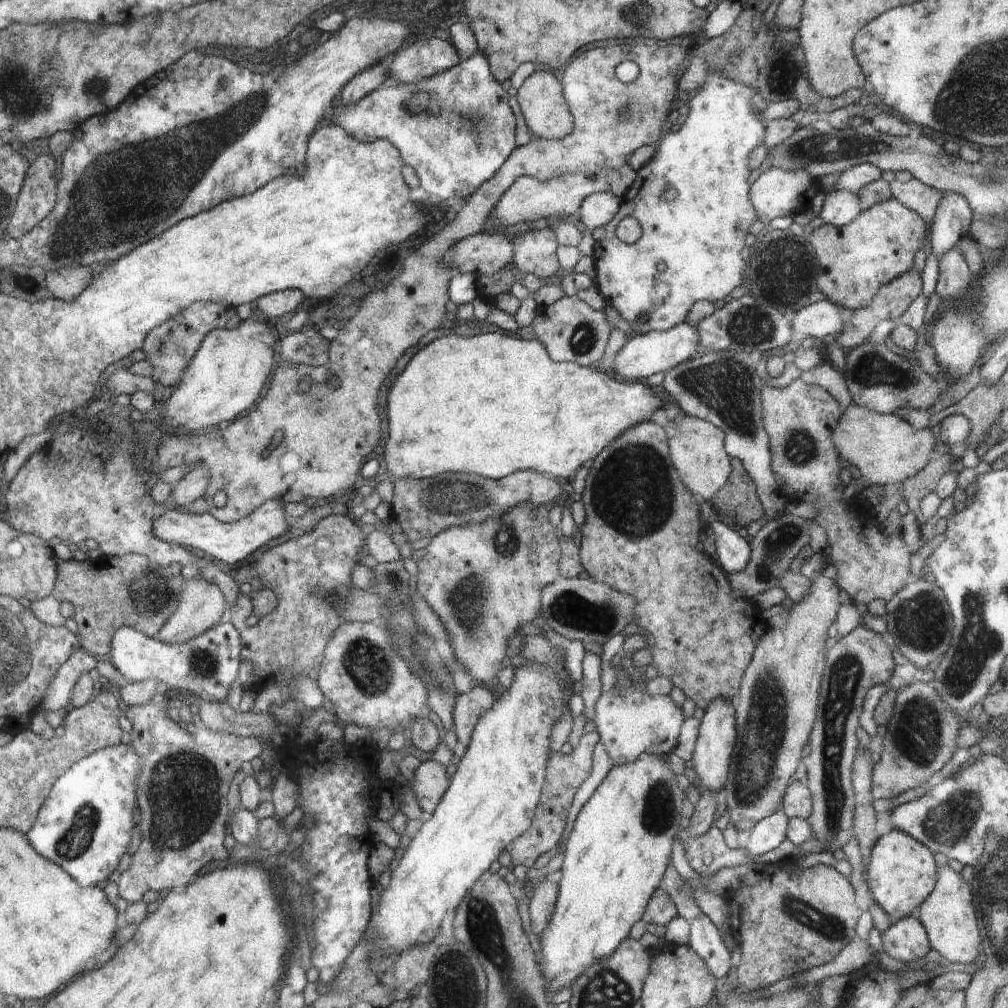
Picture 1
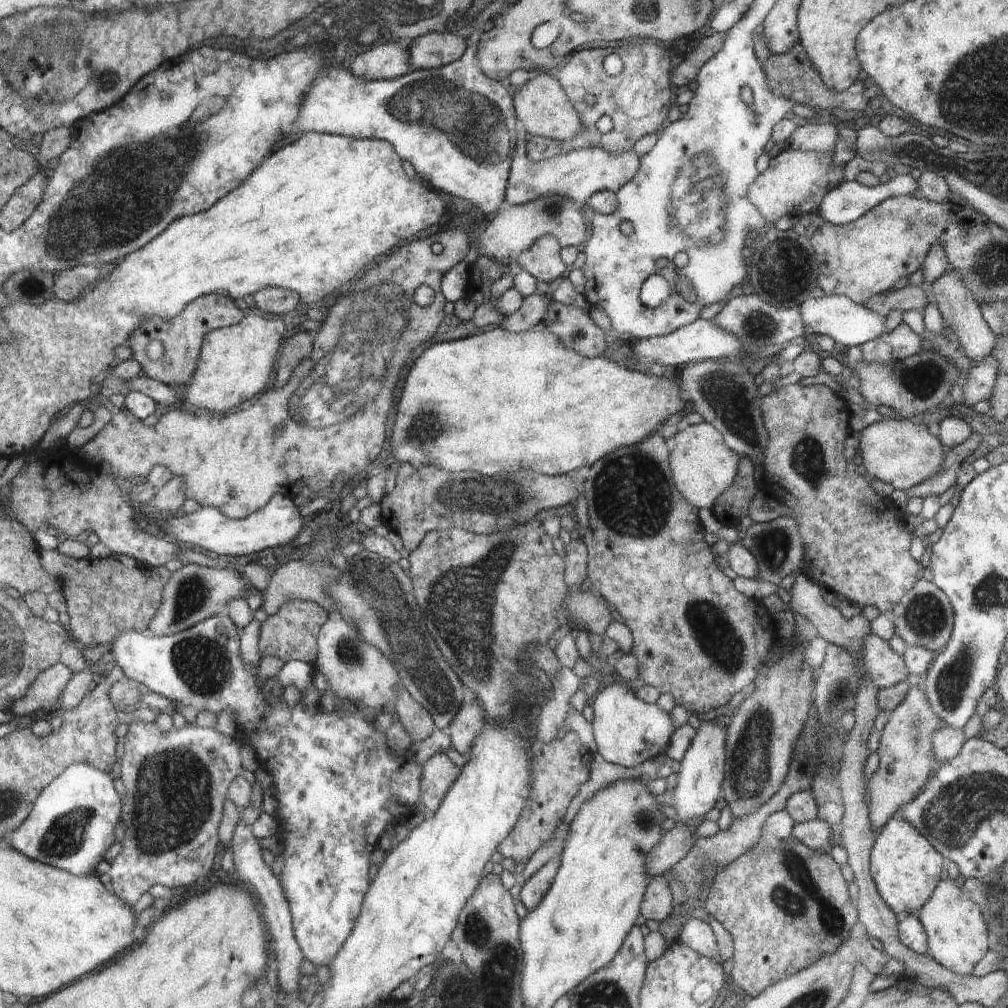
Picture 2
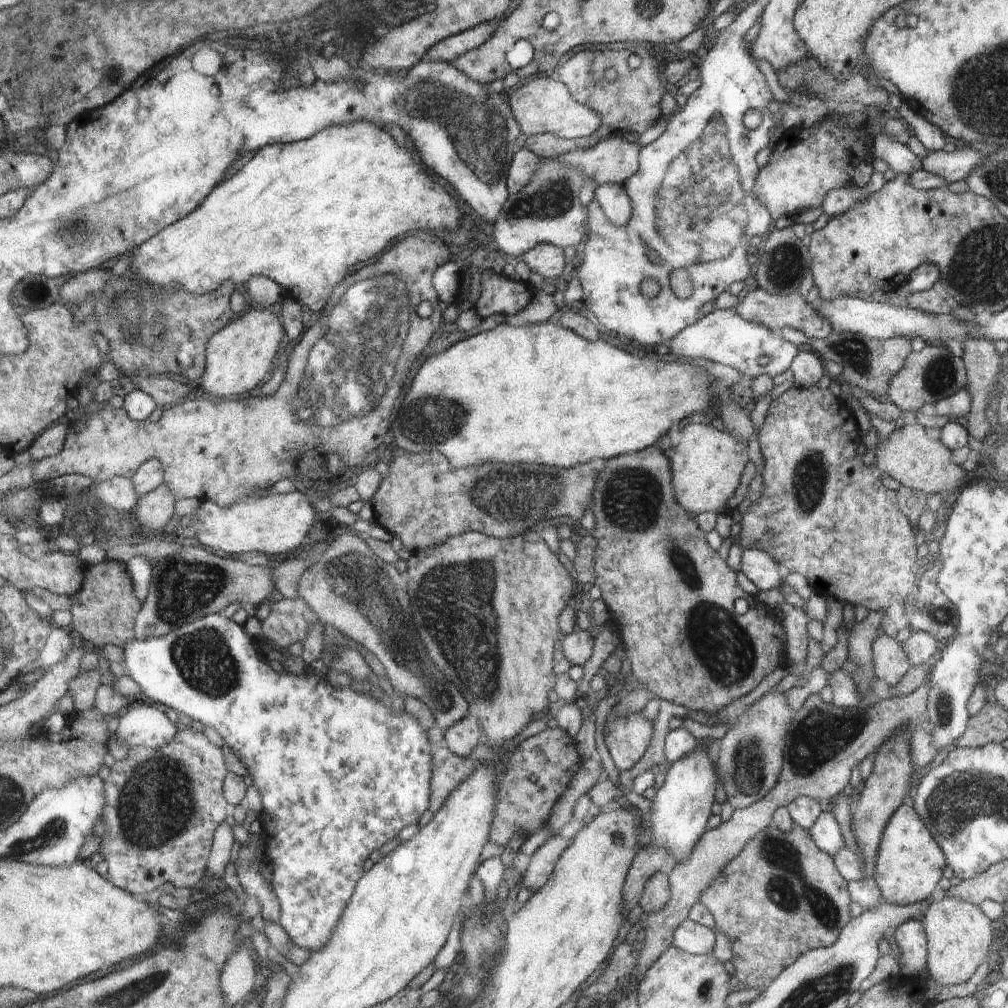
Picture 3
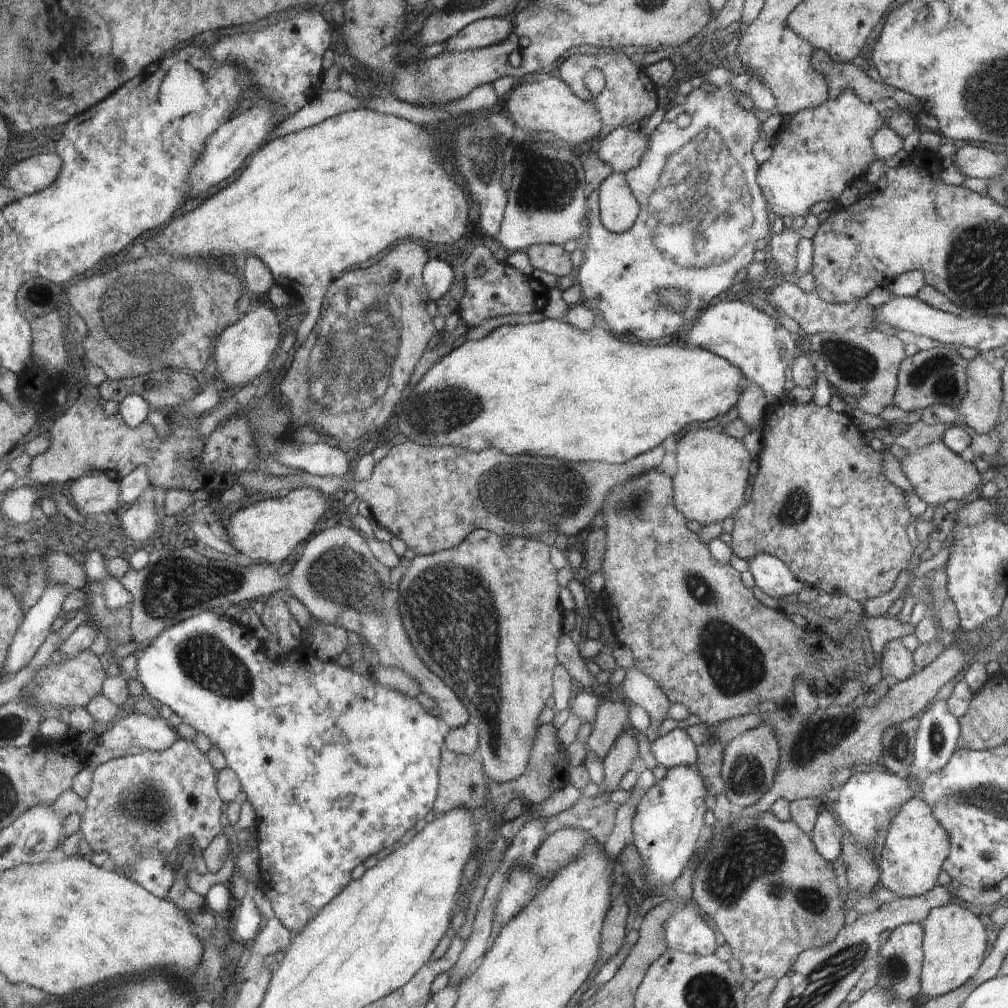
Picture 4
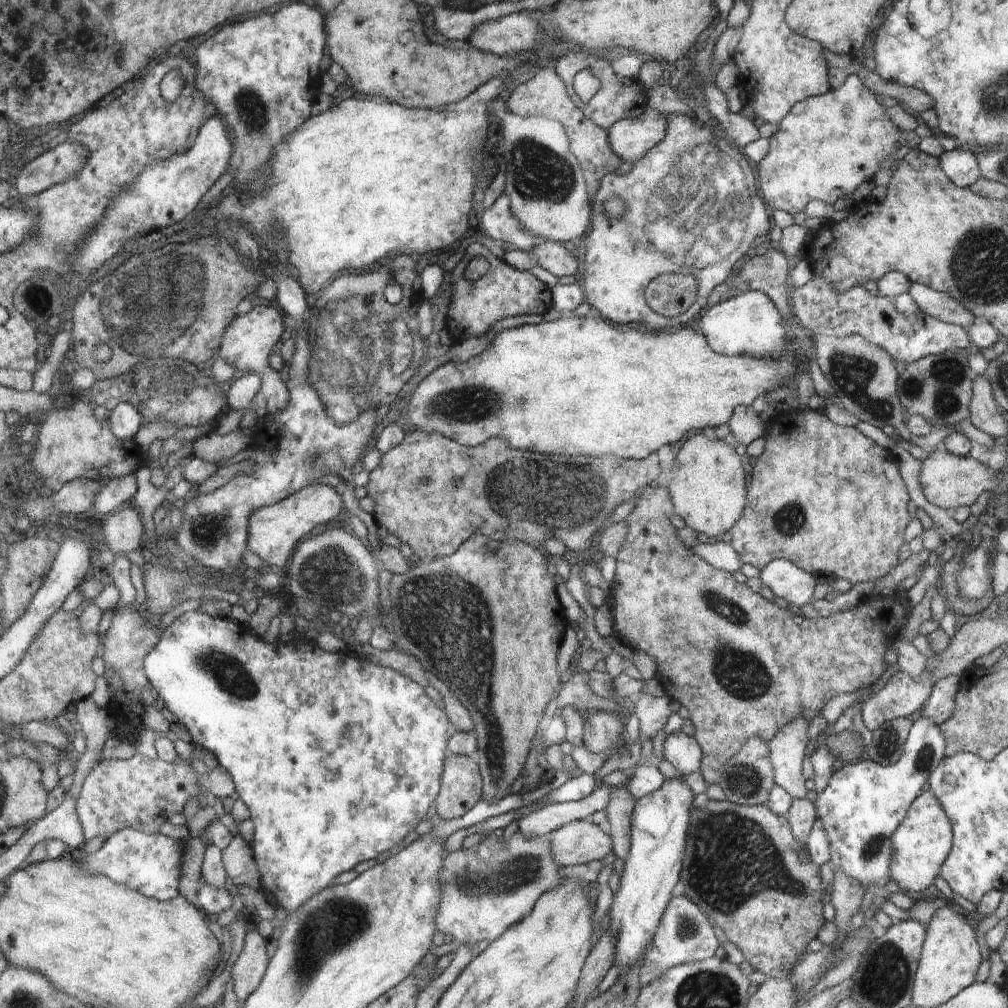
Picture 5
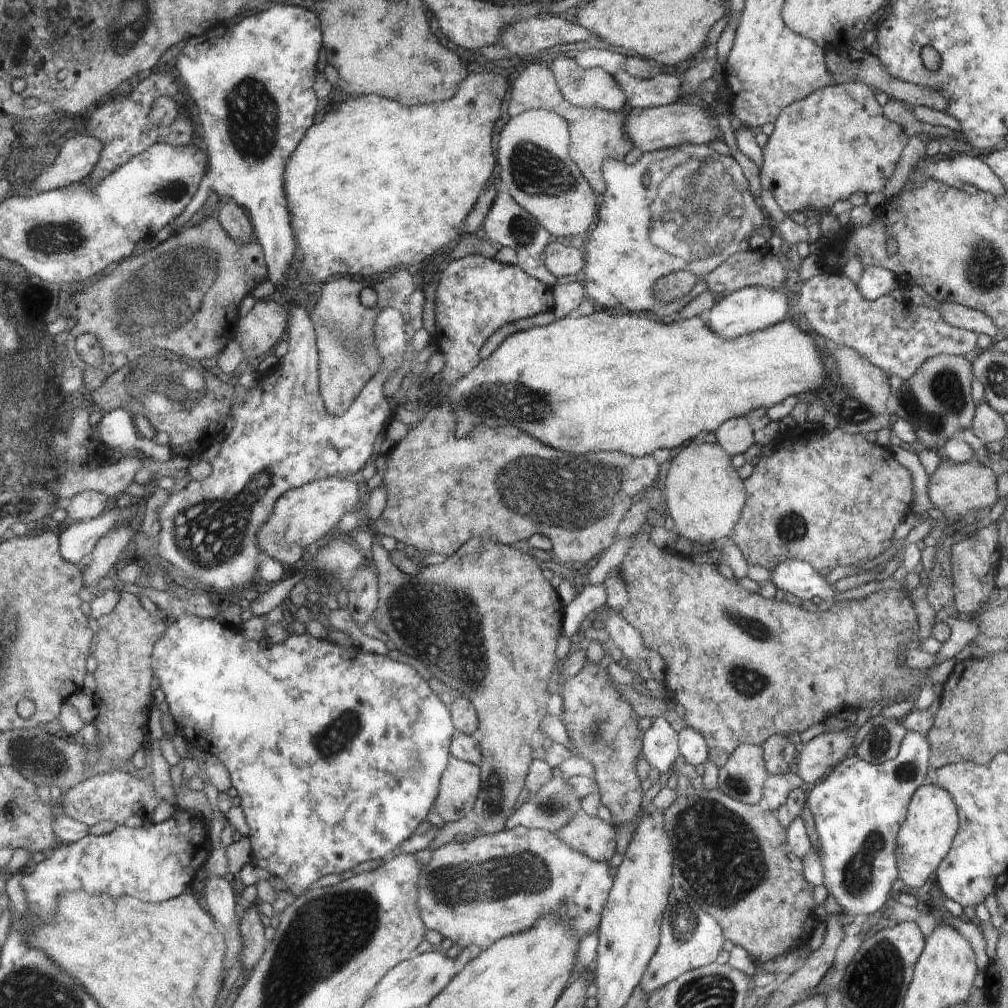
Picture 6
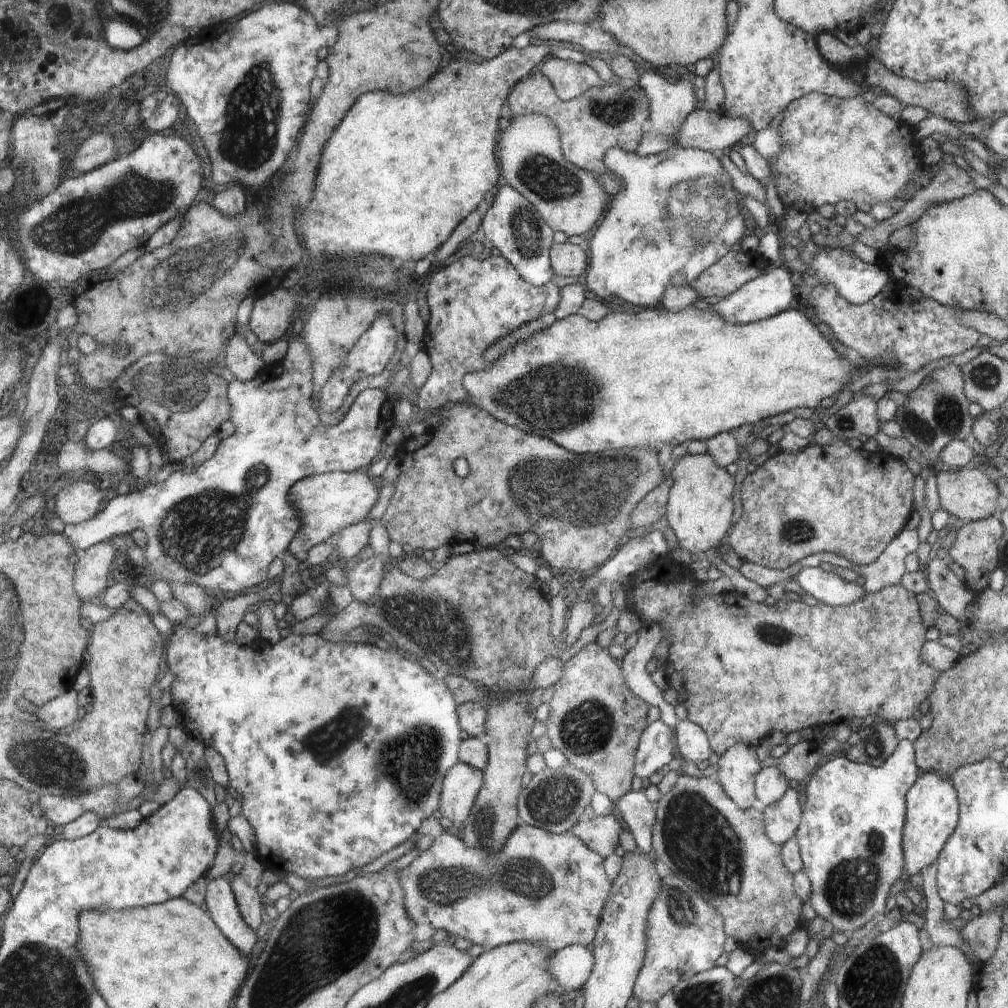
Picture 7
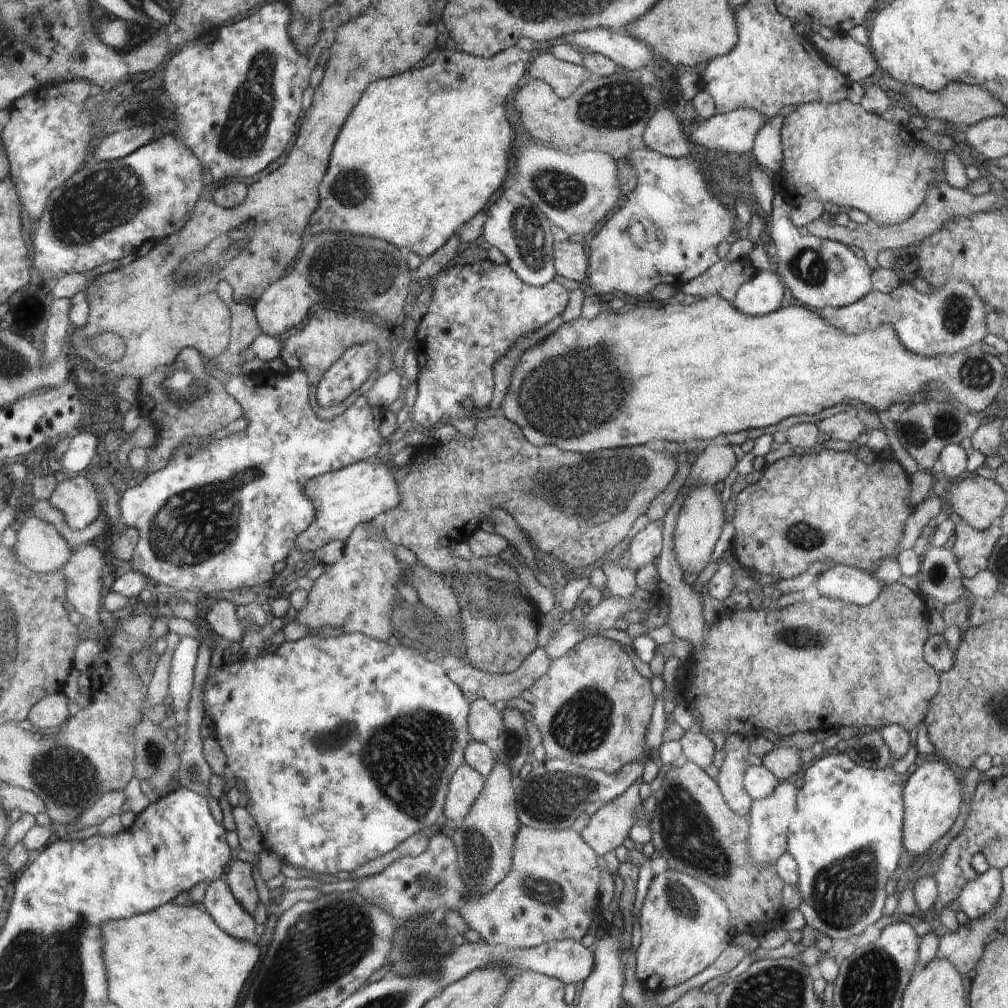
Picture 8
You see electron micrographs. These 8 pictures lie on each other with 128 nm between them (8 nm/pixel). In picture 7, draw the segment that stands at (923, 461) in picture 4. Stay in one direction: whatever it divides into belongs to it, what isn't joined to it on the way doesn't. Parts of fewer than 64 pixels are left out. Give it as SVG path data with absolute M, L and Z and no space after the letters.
M940 466L936 471L936 482L938 487L938 497L940 507L952 515L954 519L960 519L964 522L978 522L994 516L994 510L998 506L998 488L994 482L986 478L984 472L978 468L962 468L951 470Z

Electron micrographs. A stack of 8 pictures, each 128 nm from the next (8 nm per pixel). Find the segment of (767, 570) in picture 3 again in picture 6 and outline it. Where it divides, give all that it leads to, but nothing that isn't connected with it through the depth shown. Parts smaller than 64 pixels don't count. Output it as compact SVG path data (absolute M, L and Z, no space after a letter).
M798 559L776 565L769 580L779 590L780 596L790 592L800 600L812 600L816 596L828 600L837 593L811 564Z

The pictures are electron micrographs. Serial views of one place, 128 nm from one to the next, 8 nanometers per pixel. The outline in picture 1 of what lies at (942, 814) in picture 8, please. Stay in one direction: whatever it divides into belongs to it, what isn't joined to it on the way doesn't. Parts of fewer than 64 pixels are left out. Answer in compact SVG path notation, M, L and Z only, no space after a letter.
M893 829L876 840L867 864L867 884L874 903L889 918L890 924L910 916L914 908L921 906L936 888L939 867L934 854L924 843L912 835Z

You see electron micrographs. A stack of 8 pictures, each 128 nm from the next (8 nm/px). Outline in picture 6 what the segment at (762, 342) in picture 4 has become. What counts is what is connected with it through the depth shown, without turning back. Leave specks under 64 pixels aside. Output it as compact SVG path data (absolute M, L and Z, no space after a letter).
M744 287L724 296L719 302L716 301L716 304L713 304L713 307L703 317L706 324L716 334L731 341L781 323L786 318L786 312L788 312L788 302L784 294L766 287Z

